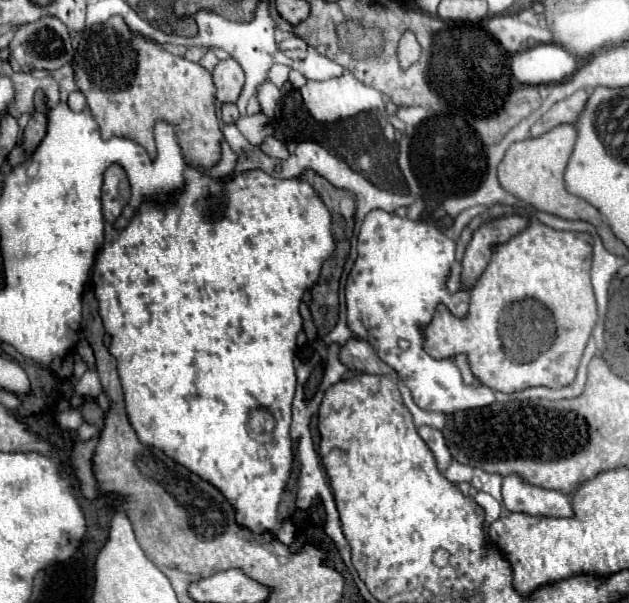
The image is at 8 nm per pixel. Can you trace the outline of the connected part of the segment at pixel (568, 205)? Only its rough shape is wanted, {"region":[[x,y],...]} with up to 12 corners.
{"region":[[574,125],[510,145],[498,167],[506,191],[538,211],[604,217],[564,189]]}

